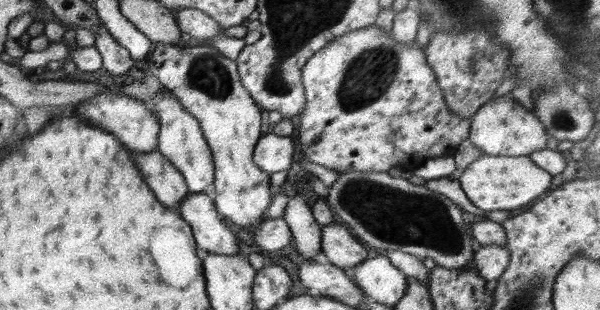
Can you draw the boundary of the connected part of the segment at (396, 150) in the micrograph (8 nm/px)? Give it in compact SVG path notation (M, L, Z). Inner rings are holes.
M376 25L346 33L343 37L338 37L338 40L330 41L329 44L324 45L320 51L314 53L306 61L301 78L302 84L304 84L306 105L304 105L304 111L301 113L300 137L298 139L300 139L304 154L312 163L319 163L319 165L335 172L388 172L392 167L398 165L410 165L410 169L414 169L414 165L421 167L426 160L440 156L453 156L458 150L458 144L468 140L471 128L470 119L462 119L462 117L458 117L456 113L452 113L448 109L444 95L442 95L442 91L438 87L436 75L434 75L432 67L428 65L424 51L420 49L417 43L404 45L404 43L396 41L391 37L391 33L384 34Z

